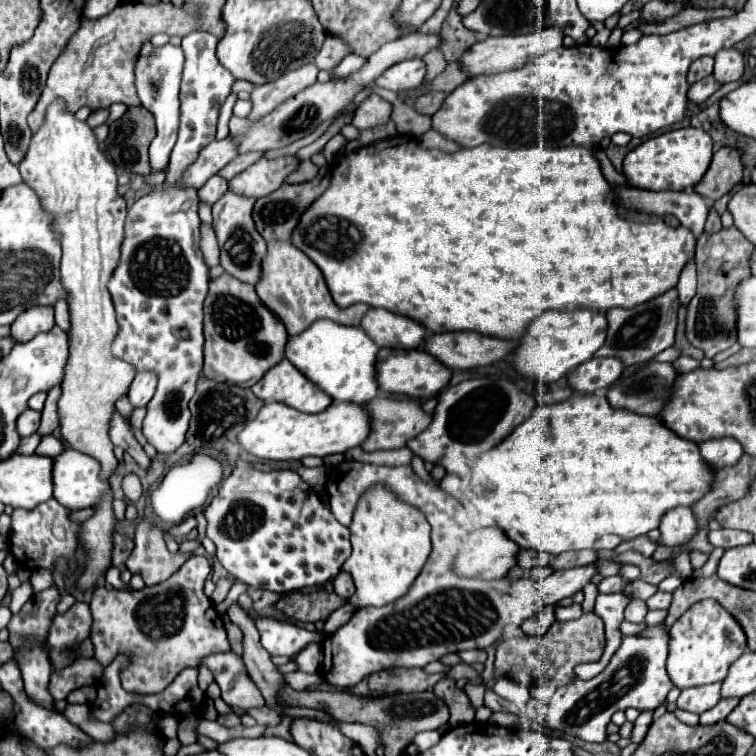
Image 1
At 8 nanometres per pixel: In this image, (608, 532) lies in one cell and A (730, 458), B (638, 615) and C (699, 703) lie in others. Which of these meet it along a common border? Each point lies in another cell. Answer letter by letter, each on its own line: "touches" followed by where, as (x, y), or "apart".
A: touches (704, 461)
B: apart
C: apart

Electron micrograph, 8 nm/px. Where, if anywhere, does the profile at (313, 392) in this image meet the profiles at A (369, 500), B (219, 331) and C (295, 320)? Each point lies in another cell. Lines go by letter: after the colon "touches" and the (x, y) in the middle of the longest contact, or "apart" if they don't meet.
A: apart
B: touches (265, 373)
C: apart

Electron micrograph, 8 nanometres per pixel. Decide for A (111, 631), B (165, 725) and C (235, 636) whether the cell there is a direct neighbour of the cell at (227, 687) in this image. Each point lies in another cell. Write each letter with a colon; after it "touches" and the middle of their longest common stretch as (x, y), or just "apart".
A: touches (213, 653)
B: apart
C: touches (235, 653)

